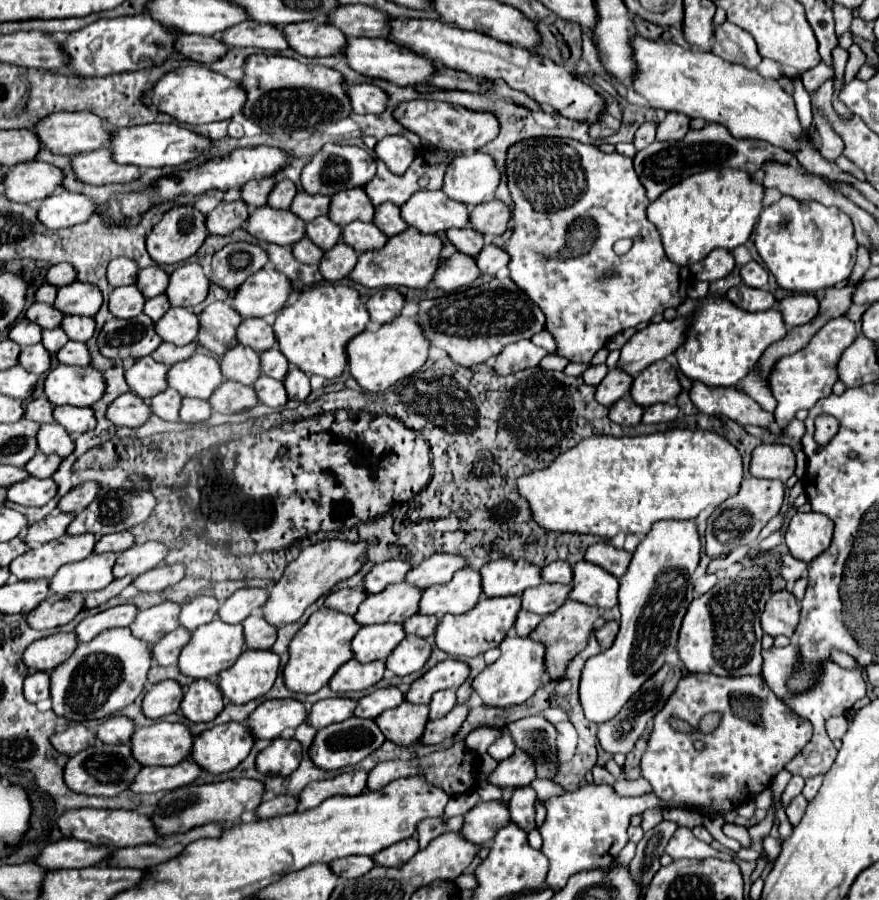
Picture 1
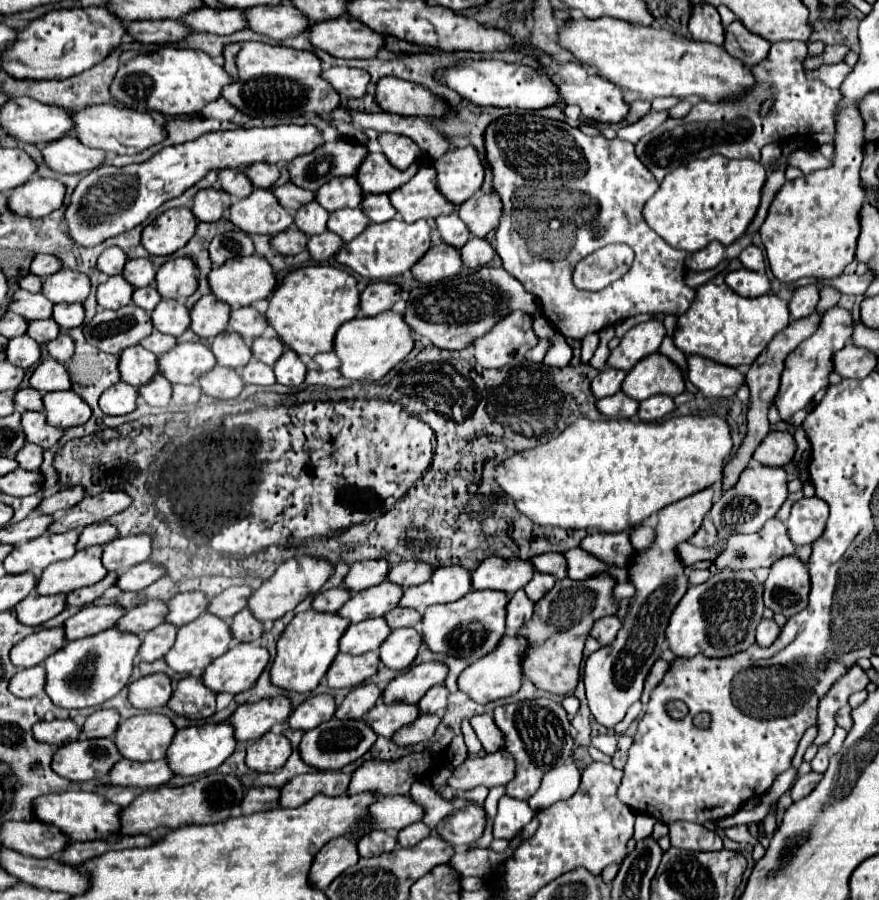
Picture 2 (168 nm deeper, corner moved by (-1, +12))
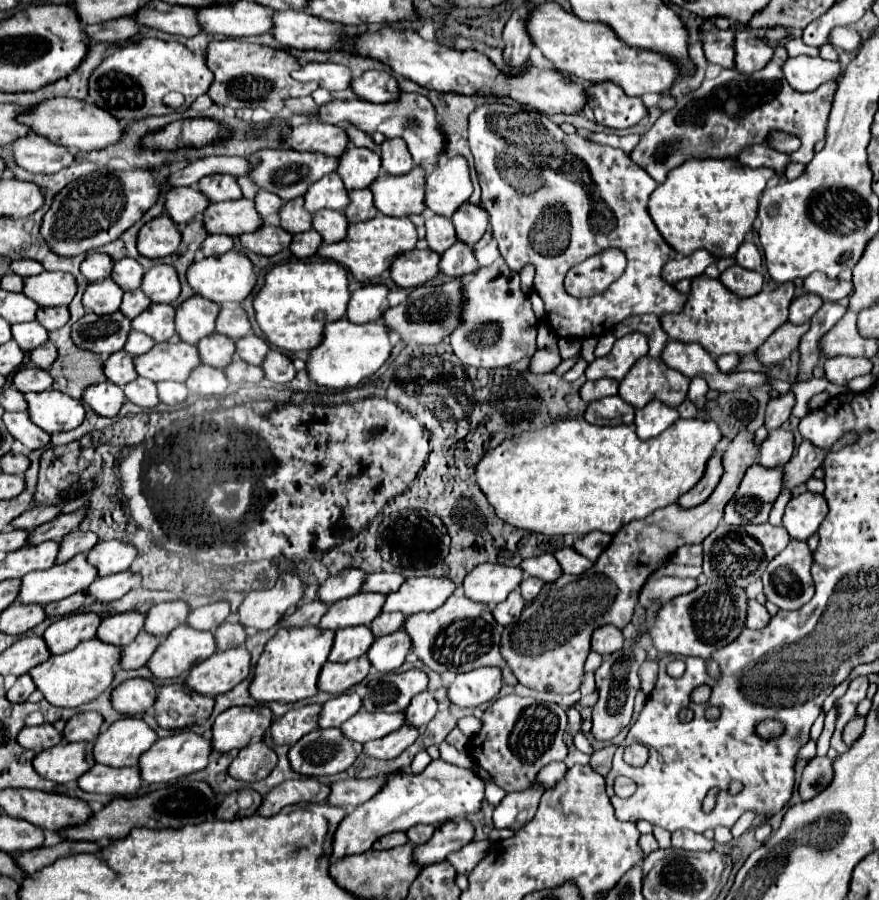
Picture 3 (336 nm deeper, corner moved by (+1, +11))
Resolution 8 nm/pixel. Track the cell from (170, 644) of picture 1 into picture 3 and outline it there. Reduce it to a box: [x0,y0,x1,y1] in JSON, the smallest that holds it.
[120,631,160,669]

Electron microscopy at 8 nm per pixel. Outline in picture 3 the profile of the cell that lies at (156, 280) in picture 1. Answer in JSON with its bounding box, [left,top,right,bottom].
[110,259,144,291]

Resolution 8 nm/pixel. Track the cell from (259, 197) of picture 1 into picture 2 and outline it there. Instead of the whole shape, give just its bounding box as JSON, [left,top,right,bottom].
[218,170,254,198]

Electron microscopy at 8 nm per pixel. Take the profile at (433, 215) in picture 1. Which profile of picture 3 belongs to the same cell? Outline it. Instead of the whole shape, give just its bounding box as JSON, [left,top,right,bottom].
[370,167,426,217]

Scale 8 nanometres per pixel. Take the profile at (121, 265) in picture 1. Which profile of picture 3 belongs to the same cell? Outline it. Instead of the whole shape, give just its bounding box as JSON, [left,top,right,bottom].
[80,251,112,283]

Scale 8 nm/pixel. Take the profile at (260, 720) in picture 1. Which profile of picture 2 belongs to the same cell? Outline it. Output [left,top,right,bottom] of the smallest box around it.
[228,696,290,742]

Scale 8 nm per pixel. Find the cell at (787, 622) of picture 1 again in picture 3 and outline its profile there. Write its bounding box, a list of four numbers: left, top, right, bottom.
[762,541,814,611]

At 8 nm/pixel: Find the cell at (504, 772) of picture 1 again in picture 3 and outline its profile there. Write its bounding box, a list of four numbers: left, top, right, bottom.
[330,759,484,863]

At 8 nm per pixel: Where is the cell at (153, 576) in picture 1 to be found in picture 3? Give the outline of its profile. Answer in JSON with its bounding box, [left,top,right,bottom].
[88,571,142,603]

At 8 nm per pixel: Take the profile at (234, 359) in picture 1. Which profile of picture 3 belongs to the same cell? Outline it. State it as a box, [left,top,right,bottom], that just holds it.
[196,333,236,369]

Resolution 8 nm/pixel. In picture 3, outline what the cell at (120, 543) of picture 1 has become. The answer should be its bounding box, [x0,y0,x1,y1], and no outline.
[56,531,98,563]

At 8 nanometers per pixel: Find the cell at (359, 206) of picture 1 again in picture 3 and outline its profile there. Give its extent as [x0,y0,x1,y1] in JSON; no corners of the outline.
[304,173,350,213]

